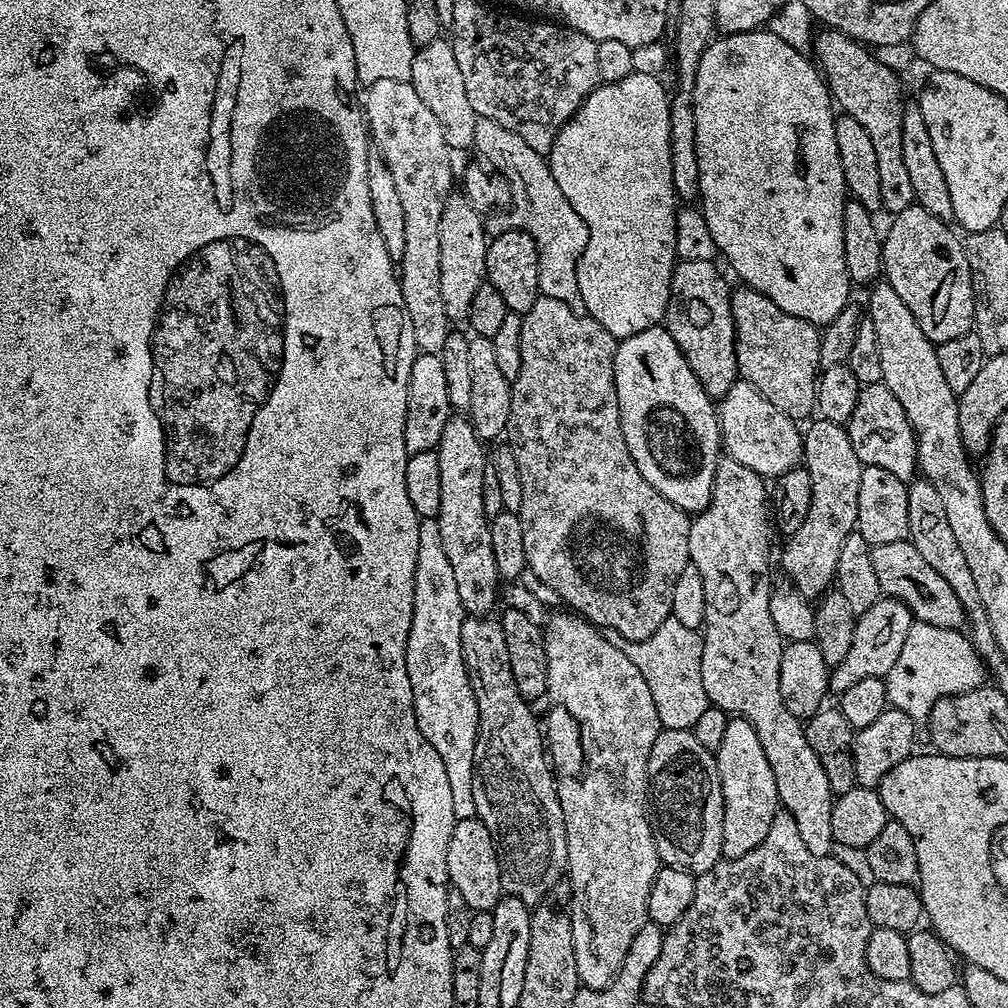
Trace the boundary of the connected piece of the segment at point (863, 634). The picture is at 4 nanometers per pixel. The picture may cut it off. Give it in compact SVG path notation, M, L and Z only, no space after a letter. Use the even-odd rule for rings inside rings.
M882 598L870 606L862 615L856 617L854 642L850 642L850 654L842 663L835 665L830 672L830 688L839 694L850 690L854 682L861 678L882 678L894 666L898 653L902 651L902 642L906 642L906 633L914 622L912 612L900 600Z

